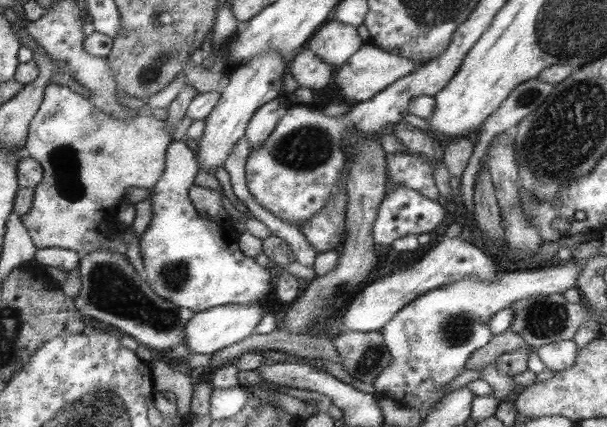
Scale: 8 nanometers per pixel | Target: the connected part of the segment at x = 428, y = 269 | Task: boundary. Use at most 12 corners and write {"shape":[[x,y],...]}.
{"shape":[[448,238],[381,277],[343,311],[342,331],[380,331],[415,297],[499,272],[473,242]]}

